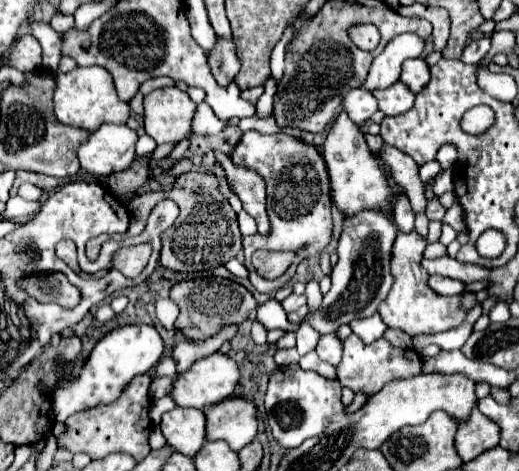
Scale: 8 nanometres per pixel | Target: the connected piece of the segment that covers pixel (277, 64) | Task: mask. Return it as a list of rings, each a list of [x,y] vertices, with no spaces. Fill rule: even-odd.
[[[292,21],[284,31],[281,40],[274,46],[272,56],[270,56],[270,68],[272,68],[272,76],[278,80],[282,76],[284,70],[284,52],[286,52],[286,45],[293,38],[293,23]]]

